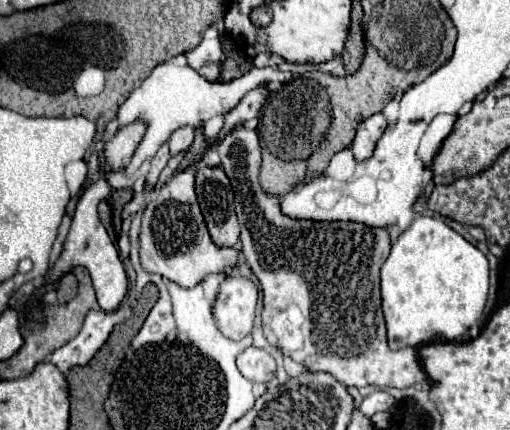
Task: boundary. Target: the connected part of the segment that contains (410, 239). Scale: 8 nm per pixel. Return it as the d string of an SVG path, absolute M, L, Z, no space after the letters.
M415 216L411 226L399 234L393 242L389 258L381 266L381 296L383 314L387 322L389 348L397 350L403 346L421 346L429 342L457 342L461 336L479 324L487 302L489 290L489 262L487 258L469 244L461 234L449 228L441 218Z

